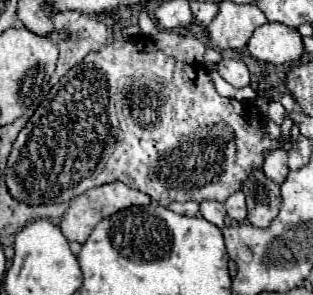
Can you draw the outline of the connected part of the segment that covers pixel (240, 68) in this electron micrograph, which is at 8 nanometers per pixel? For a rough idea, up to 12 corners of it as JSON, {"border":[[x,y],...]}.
{"border":[[222,59],[218,73],[236,89],[250,83],[248,67],[236,59]]}

